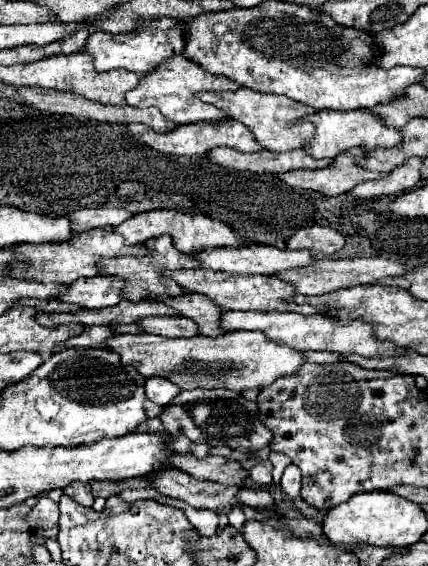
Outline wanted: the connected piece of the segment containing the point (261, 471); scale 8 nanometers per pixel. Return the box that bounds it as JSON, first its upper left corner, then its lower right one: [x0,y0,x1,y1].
[250,460,272,486]

